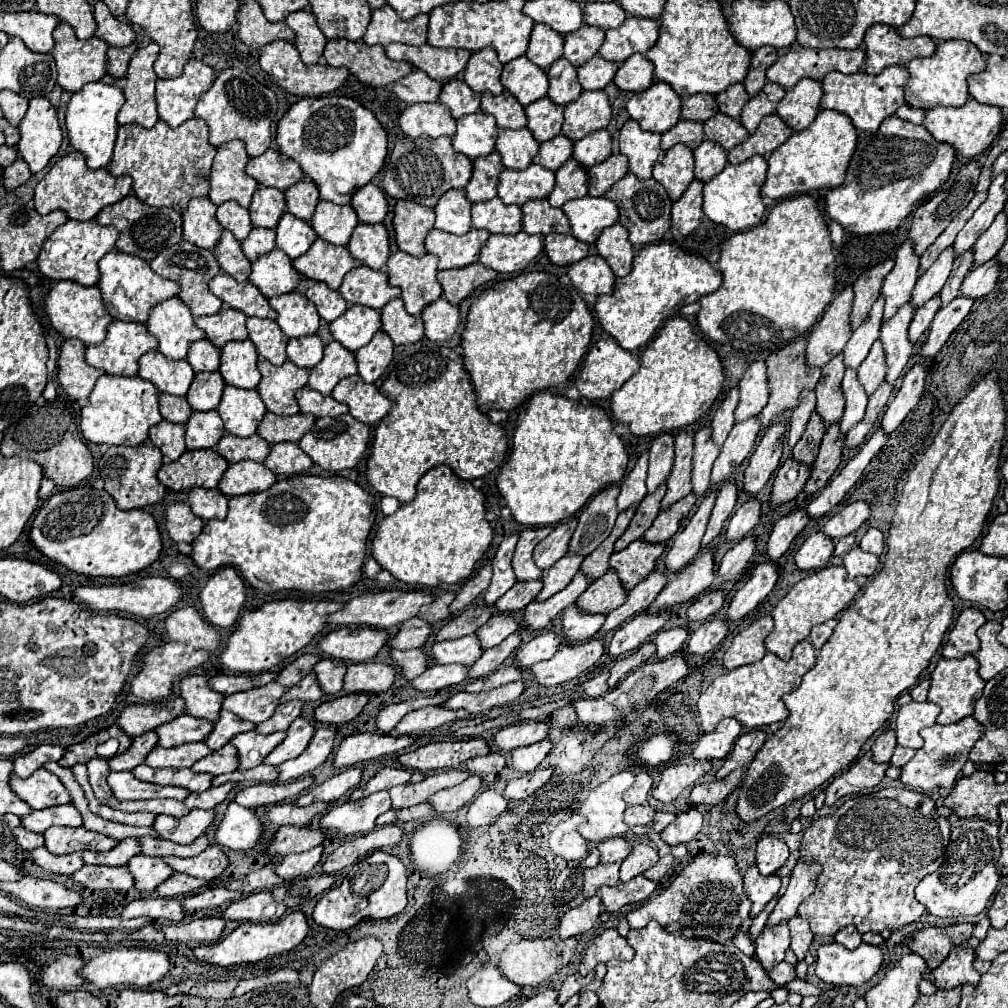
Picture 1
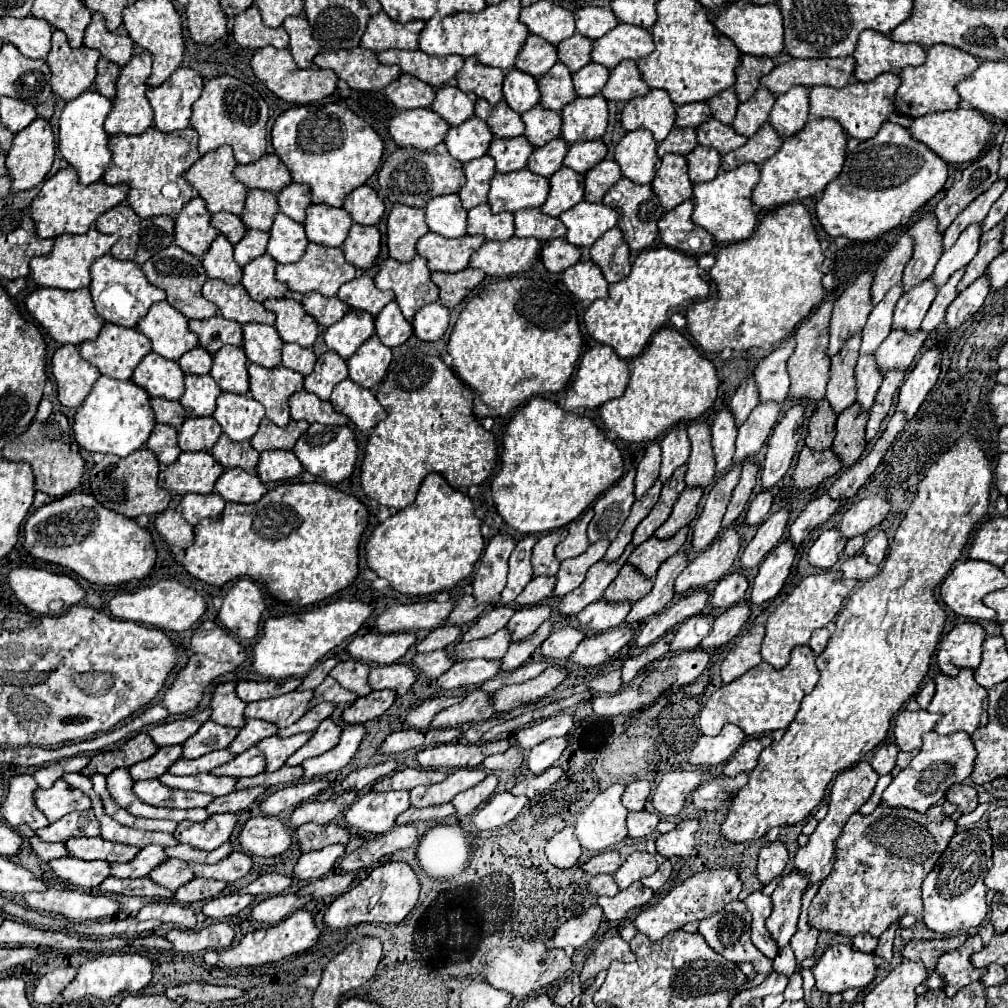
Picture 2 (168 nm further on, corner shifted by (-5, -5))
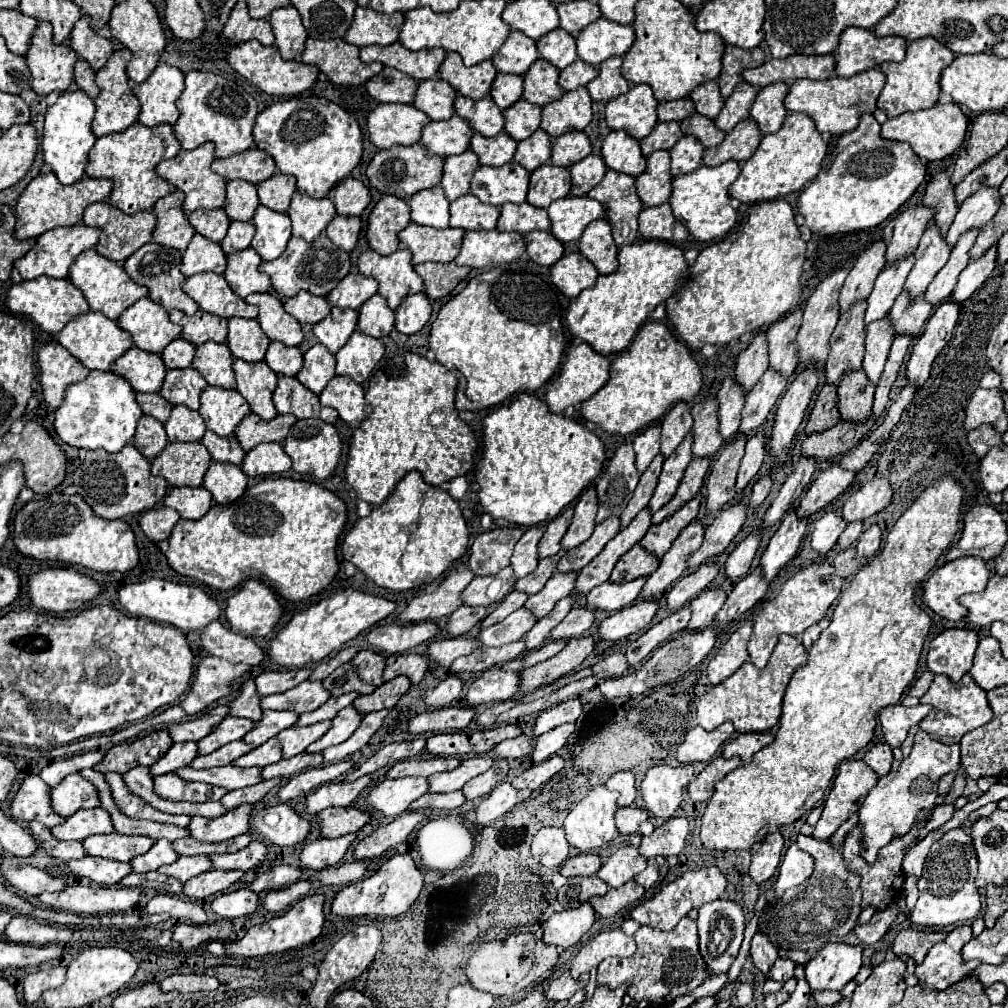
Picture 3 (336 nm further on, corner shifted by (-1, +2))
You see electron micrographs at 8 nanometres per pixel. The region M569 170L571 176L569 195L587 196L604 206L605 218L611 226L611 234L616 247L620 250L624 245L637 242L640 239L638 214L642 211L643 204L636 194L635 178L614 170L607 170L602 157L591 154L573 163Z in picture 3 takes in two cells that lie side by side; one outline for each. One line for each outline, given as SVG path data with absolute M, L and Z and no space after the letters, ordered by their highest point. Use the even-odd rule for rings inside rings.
M591 154L573 163L569 170L571 176L569 195L573 196L587 196L590 189L596 187L607 173L602 157Z
M607 170L602 181L590 189L587 197L604 206L605 218L611 226L612 238L619 250L640 239L638 214L643 204L636 194L635 178Z

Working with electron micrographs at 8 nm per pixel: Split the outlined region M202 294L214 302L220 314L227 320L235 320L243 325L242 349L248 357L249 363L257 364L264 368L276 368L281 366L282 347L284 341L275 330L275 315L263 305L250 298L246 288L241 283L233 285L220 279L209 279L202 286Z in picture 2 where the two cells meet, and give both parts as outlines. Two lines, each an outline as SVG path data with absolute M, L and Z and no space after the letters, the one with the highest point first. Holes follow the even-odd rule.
M209 279L202 286L202 294L214 302L220 314L240 325L260 323L275 325L275 315L263 305L250 298L241 283L233 285L220 279Z
M244 324L243 338L241 348L248 357L249 363L268 369L281 366L284 341L275 330L275 325Z

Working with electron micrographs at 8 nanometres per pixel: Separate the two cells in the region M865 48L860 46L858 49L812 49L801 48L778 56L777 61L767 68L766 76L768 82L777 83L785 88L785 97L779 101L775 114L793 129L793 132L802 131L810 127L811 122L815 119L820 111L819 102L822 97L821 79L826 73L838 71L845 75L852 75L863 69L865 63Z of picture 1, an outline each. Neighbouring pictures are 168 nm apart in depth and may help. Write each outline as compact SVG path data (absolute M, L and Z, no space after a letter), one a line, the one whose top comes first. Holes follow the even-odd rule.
M860 46L858 49L812 49L801 48L778 56L777 61L767 68L766 76L768 82L777 83L777 85L787 89L795 86L801 79L814 79L821 81L826 73L838 71L845 75L852 75L863 69L865 63L865 48Z
M801 79L791 89L787 89L785 97L779 101L775 114L793 129L793 132L802 131L810 127L820 111L822 87L820 81Z

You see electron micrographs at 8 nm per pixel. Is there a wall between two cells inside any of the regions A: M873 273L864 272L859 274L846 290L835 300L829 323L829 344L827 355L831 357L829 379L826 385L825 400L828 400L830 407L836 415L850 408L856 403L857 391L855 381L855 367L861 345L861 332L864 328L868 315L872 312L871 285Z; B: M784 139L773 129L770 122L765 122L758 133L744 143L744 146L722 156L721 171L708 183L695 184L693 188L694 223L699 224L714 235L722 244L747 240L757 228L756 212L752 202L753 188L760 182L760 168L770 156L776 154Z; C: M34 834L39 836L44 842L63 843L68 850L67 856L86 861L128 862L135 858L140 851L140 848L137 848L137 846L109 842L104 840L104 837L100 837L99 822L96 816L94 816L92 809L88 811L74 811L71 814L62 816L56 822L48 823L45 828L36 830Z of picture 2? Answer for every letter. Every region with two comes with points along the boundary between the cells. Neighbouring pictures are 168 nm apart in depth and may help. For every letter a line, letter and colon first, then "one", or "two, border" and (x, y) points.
A: two, border (860, 333), (852, 335), (831, 357)
B: two, border (758, 165), (753, 162), (744, 162), (731, 169), (721, 171)
C: two, border (98, 835), (72, 836), (63, 843)

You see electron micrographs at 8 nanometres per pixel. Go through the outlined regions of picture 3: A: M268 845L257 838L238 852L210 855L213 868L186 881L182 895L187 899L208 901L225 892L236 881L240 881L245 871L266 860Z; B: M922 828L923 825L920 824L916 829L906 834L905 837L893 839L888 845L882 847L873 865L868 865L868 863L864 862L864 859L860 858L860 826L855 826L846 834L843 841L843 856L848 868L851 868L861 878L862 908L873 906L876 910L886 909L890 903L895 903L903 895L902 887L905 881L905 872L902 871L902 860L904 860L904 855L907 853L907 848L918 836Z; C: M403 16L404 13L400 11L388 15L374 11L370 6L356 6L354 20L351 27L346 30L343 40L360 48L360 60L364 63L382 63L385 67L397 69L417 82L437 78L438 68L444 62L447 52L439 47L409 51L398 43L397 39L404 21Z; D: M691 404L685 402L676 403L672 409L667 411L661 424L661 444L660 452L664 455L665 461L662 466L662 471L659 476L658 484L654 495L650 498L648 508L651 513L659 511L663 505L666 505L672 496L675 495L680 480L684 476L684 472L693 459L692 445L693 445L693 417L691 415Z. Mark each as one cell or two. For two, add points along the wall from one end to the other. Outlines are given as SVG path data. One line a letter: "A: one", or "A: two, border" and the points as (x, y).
A: two, border (213, 868), (224, 870), (240, 869), (244, 871)
B: one
C: two, border (396, 42), (384, 45), (367, 44), (360, 48)
D: two, border (691, 432), (677, 445), (665, 458)

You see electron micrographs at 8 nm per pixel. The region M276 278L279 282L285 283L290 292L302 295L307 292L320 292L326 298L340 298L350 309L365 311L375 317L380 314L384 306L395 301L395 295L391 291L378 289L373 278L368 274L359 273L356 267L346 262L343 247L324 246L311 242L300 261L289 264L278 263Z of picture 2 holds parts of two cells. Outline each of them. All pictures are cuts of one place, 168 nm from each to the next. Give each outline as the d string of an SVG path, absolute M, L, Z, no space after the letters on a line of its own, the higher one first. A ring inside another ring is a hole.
M309 243L306 253L300 261L289 264L279 264L276 268L276 278L285 283L290 292L300 293L320 292L326 298L337 297L338 289L345 282L354 280L359 274L356 267L346 262L343 247L331 247L321 244Z
M361 272L354 280L340 286L337 298L346 302L350 309L365 311L375 317L384 306L395 301L395 295L391 291L378 289L374 279Z

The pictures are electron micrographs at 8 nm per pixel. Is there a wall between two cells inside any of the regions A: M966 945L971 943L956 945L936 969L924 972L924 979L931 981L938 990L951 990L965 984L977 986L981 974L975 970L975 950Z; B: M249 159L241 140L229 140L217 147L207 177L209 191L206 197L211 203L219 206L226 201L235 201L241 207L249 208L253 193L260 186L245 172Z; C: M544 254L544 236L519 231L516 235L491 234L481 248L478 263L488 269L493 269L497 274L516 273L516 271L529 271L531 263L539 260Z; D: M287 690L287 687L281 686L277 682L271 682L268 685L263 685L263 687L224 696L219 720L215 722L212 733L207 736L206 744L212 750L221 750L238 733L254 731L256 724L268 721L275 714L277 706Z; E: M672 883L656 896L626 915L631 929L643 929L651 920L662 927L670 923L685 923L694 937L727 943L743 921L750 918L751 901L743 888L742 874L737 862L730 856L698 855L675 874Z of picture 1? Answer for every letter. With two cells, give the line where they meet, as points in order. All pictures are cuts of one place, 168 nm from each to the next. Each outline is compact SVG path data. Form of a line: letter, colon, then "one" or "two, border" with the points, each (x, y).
A: one
B: one
C: one
D: two, border (222, 708), (226, 708), (240, 718), (256, 723)
E: one

